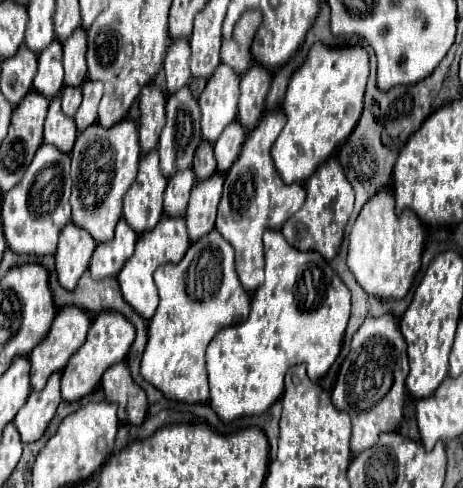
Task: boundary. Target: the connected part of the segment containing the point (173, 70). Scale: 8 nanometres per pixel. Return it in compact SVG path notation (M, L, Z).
M176 39L166 51L164 71L166 71L166 89L176 93L190 81L190 45L186 39Z

